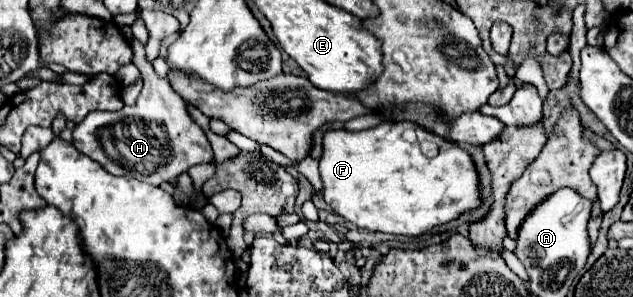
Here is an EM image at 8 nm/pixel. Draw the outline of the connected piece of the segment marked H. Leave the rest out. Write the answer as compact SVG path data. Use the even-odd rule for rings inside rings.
M132 41L132 63L140 69L144 87L132 107L122 107L120 111L92 113L84 123L78 123L72 131L72 145L98 161L110 175L134 177L152 185L160 185L180 173L186 173L198 163L210 163L214 153L200 125L192 121L186 113L184 99L170 87L166 77L160 77L152 63L146 59L144 43Z

